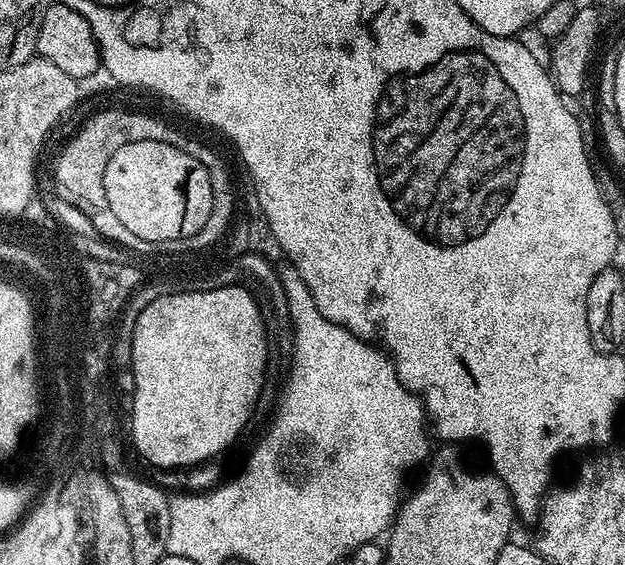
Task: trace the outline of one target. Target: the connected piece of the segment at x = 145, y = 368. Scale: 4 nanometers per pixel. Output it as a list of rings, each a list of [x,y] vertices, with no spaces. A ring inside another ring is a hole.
[[[246,286],[185,291],[157,297],[135,316],[135,375],[139,375],[139,399],[135,399],[135,433],[130,442],[155,469],[186,469],[205,463],[238,437],[251,419],[251,410],[263,391],[267,370],[268,336],[255,296]]]

